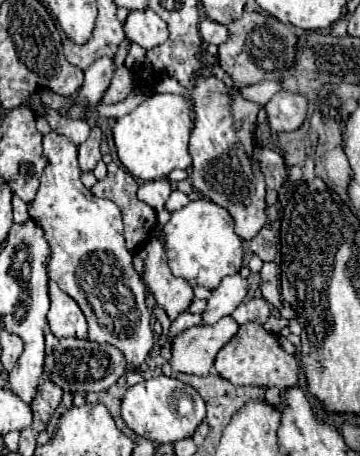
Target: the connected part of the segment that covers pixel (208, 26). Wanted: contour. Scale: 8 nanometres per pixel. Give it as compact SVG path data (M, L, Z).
M205 18L201 24L199 24L199 32L201 32L201 36L203 36L203 40L207 42L207 44L223 44L229 36L227 36L227 28L223 26L223 24L217 24L217 22L213 22L213 20L209 20L209 18Z

